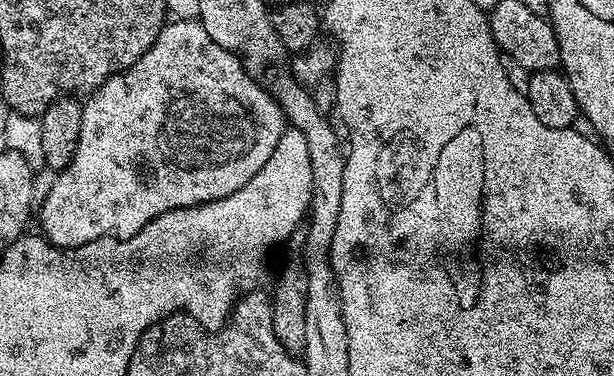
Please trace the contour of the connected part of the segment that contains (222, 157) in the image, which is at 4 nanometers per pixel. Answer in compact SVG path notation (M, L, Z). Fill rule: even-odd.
M175 19L167 23L166 27L160 30L156 42L152 42L152 46L131 68L108 77L97 90L85 97L82 105L83 122L75 154L70 164L54 176L54 185L47 190L46 197L43 200L41 197L40 200L41 235L55 248L79 248L88 242L100 239L101 236L115 238L134 236L144 226L148 226L148 222L164 215L165 212L207 204L240 190L240 186L244 186L244 182L248 182L248 178L252 178L252 174L256 174L256 170L260 170L260 166L264 166L264 162L272 158L272 150L276 150L276 142L280 142L282 133L288 127L288 121L282 115L282 109L278 107L273 95L267 89L265 92L249 75L253 76L244 67L241 59L235 53L216 46L216 42L208 38L208 30L204 30L204 26L198 20Z

